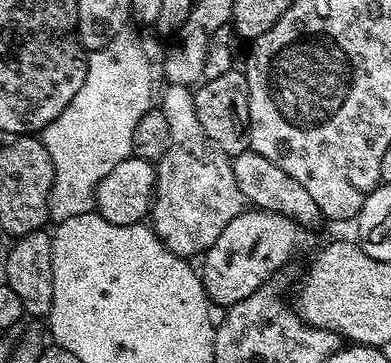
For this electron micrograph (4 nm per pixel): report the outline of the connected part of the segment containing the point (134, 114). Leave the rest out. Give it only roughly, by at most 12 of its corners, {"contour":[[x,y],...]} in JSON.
{"contour":[[133,28],[85,55],[68,108],[40,132],[51,223],[94,210],[150,102]]}

